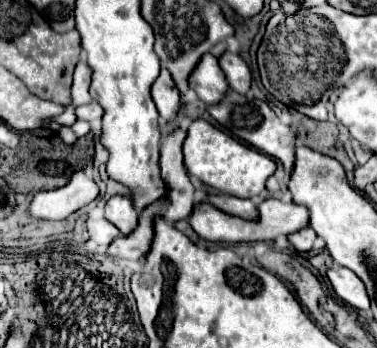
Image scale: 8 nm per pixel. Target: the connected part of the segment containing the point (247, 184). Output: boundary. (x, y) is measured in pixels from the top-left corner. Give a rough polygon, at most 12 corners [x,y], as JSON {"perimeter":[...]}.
{"perimeter":[[202,119],[184,165],[210,189],[260,195],[272,157]]}

